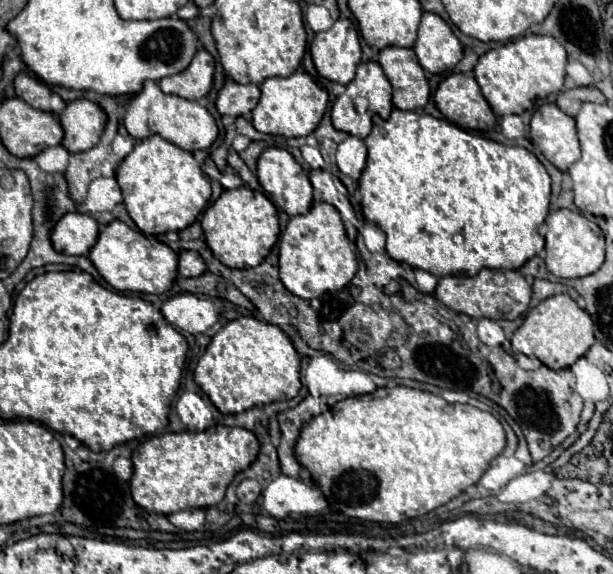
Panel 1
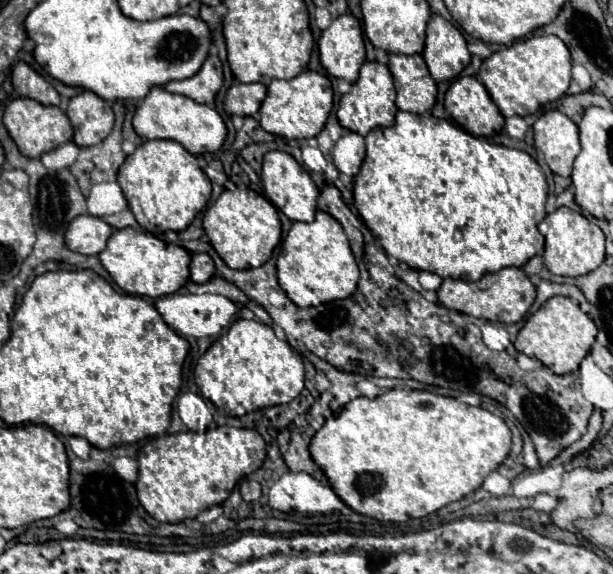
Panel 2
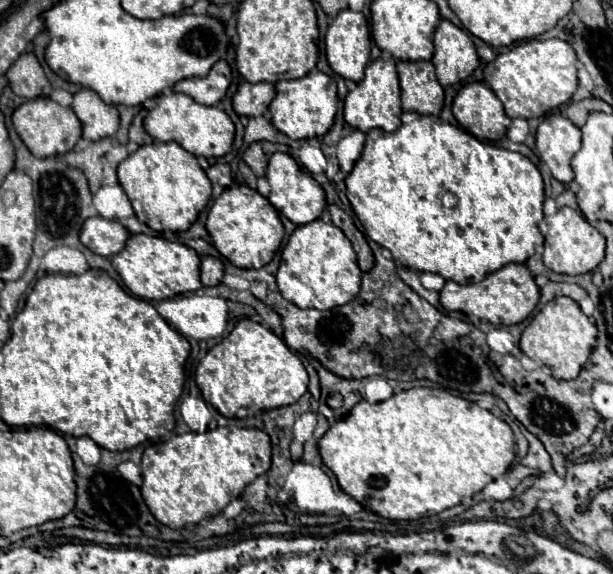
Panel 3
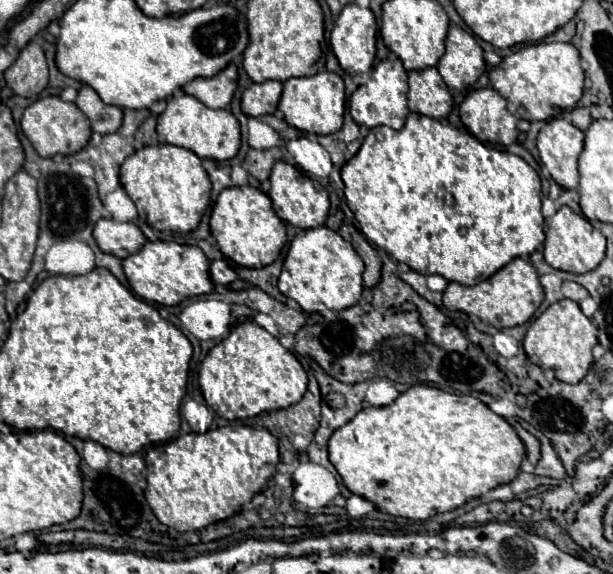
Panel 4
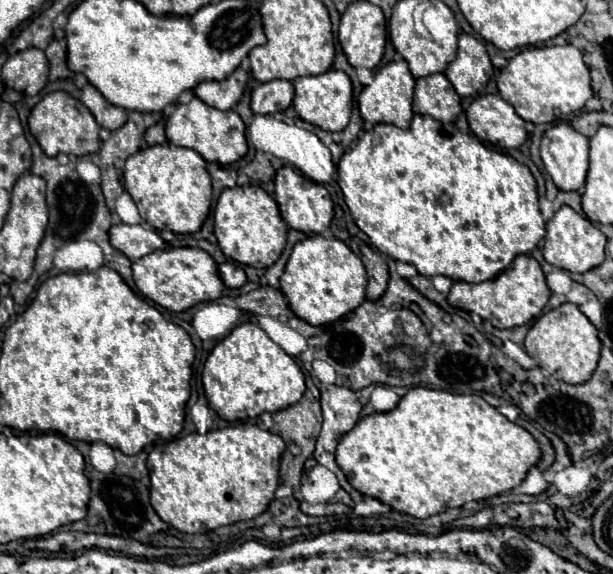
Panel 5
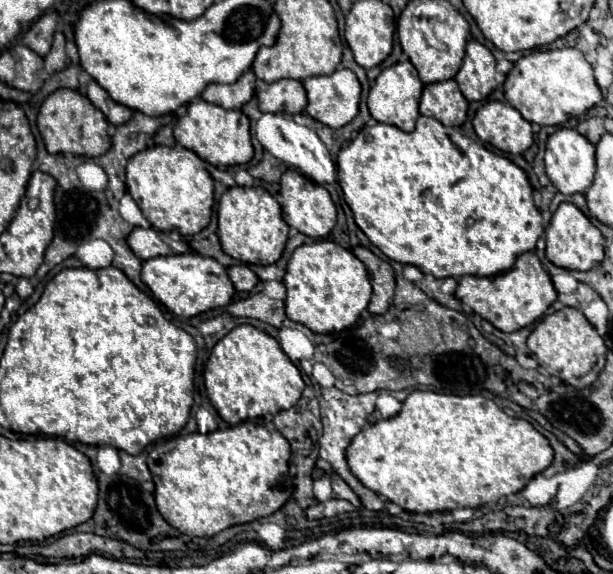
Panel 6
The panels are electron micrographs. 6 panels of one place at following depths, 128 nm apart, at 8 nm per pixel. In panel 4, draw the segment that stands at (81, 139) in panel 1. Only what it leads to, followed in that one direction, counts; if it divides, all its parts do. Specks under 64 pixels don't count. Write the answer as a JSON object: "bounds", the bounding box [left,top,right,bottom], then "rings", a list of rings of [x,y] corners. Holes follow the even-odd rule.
{"bounds":[76,86,122,134],"rings":[[[82,86],[78,90],[76,106],[82,110],[82,114],[90,120],[92,132],[98,134],[112,134],[122,124],[122,110],[118,106],[108,106],[100,100],[100,96],[90,88]]]}

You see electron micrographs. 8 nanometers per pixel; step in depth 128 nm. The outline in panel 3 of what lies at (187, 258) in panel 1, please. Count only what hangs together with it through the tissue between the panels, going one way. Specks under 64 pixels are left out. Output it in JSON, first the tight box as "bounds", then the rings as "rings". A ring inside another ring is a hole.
{"bounds":[200,256,224,286],"rings":[[[202,256],[200,258],[200,280],[204,286],[216,286],[224,278],[224,266],[214,256]]]}

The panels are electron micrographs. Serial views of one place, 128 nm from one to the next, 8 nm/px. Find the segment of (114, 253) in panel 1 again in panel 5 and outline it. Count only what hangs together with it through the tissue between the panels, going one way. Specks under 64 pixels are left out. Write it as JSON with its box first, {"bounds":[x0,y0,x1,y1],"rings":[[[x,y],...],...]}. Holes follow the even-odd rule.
{"bounds":[132,248,222,312],"rings":[[[164,248],[146,254],[144,258],[132,262],[132,278],[136,288],[152,302],[166,310],[182,312],[190,306],[206,300],[216,300],[222,296],[222,280],[216,272],[216,262],[212,256],[200,248]]]}

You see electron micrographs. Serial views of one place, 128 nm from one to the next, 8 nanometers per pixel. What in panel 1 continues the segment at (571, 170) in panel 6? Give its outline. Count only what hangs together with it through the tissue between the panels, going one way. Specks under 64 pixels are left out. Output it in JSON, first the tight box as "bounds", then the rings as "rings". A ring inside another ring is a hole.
{"bounds":[530,104,580,172],"rings":[[[542,104],[536,108],[530,122],[530,138],[540,152],[562,172],[580,158],[580,144],[576,136],[574,118],[564,114],[556,104]]]}

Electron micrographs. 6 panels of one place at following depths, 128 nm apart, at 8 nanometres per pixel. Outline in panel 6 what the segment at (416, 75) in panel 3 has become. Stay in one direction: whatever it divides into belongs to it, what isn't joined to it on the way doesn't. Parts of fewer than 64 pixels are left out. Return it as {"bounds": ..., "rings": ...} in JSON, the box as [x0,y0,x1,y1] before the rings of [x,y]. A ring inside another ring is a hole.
{"bounds":[420,80,468,126],"rings":[[[454,80],[426,84],[420,98],[420,114],[440,120],[444,126],[460,126],[466,120],[468,102]]]}

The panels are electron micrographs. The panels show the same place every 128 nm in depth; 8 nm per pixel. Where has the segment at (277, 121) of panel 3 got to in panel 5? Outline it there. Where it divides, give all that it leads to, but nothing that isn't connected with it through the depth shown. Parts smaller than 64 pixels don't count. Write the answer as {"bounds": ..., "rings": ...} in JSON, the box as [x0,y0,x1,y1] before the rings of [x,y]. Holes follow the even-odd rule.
{"bounds":[292,70,352,132],"rings":[[[328,70],[318,76],[296,78],[292,84],[294,84],[292,108],[296,110],[300,120],[330,132],[338,132],[346,128],[352,110],[352,82],[342,70]]]}

